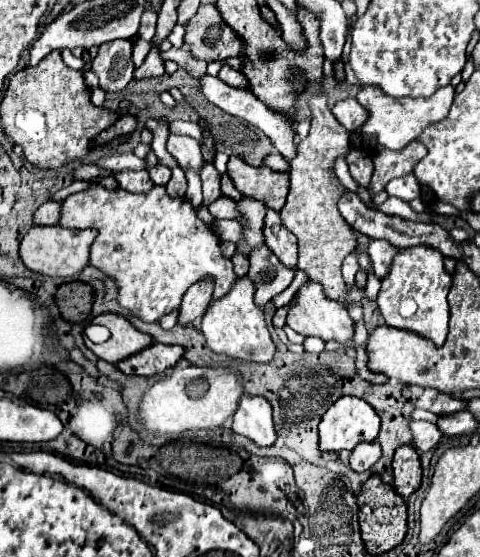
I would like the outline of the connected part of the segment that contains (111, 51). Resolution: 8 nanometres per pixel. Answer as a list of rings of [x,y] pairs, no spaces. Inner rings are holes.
[[[114,40],[102,44],[98,56],[92,60],[92,72],[98,76],[100,88],[104,92],[122,92],[132,80],[134,72],[132,42]]]

